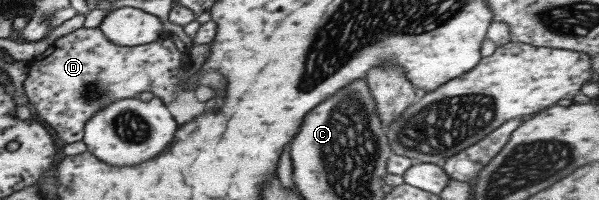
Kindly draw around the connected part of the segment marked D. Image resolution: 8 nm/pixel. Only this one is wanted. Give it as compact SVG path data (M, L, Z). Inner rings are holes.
M80 27L57 38L44 49L44 52L27 62L22 90L38 117L54 130L54 134L62 142L70 144L70 142L82 140L83 126L91 116L96 114L96 110L122 98L137 97L140 92L151 92L166 105L182 90L187 90L185 88L187 80L189 77L182 68L182 53L174 47L174 42L169 36L161 36L148 44L123 47L112 44L96 27Z

